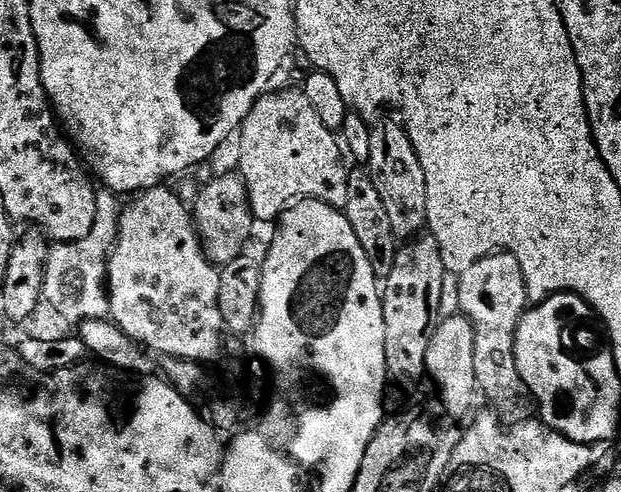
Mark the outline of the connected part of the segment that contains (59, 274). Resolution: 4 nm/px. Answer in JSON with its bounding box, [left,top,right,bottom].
[44,189,121,324]

